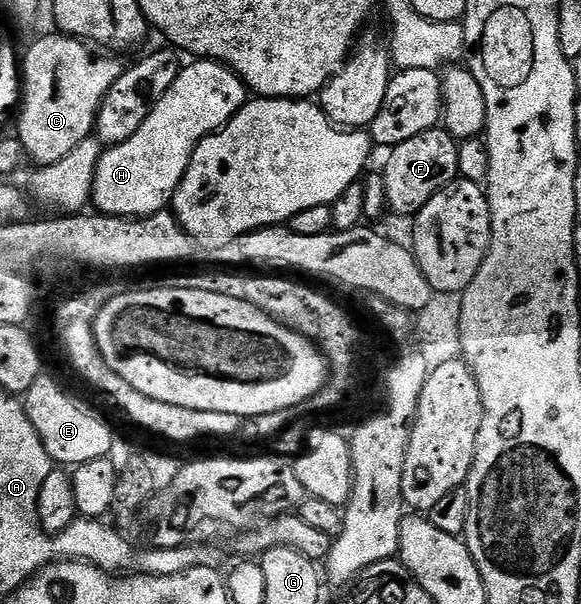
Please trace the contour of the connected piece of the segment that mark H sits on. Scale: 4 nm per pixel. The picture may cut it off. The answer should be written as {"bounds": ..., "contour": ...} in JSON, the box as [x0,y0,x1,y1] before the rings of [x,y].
{"bounds":[91,60,247,218],"contour":[[[193,60],[182,65],[175,84],[163,92],[159,104],[151,108],[147,120],[143,120],[139,132],[123,144],[102,149],[101,158],[97,161],[97,171],[93,181],[91,206],[96,213],[110,214],[116,218],[146,218],[152,214],[161,214],[172,203],[175,192],[189,167],[195,148],[208,134],[226,126],[241,111],[247,101],[247,87],[241,77],[229,66],[212,60]]]}

